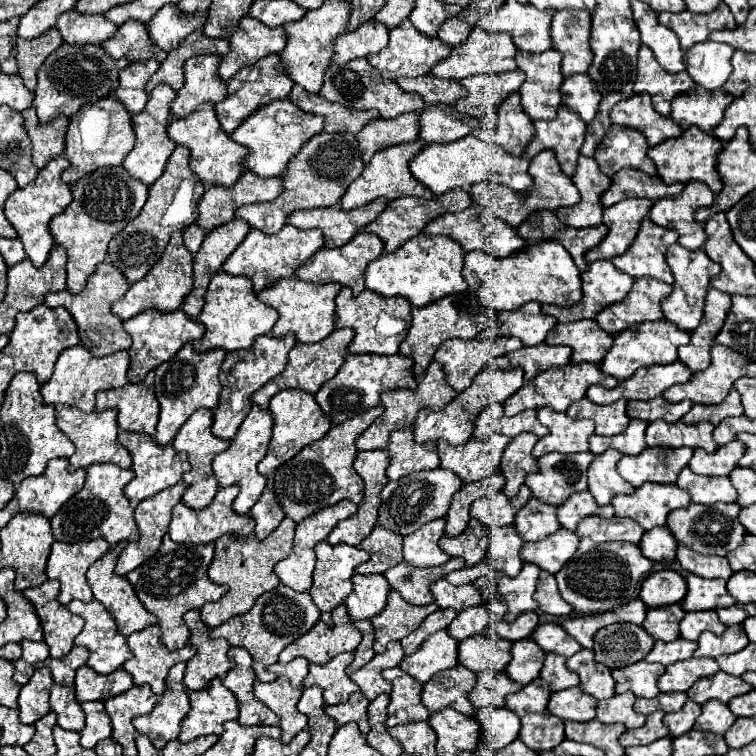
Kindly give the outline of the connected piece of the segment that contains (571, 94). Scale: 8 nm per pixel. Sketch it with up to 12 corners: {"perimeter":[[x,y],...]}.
{"perimeter":[[588,74],[566,78],[564,106],[586,124],[596,116],[600,92]]}

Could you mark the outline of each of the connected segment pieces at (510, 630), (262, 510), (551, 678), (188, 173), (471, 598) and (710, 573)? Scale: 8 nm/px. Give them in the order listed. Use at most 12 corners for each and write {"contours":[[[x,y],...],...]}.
{"contours":[[[536,612],[498,622],[496,632],[510,642],[524,640],[538,626]],[[272,478],[252,506],[258,540],[276,530],[286,518],[276,502]],[[546,654],[540,678],[552,692],[578,686],[566,658]],[[178,146],[148,200],[108,246],[108,262],[138,282],[160,260],[174,230],[164,226],[190,150]],[[446,578],[432,584],[438,608],[464,610],[482,604],[474,584],[454,586]],[[678,546],[684,570],[704,578],[732,576],[726,558],[702,556],[688,546]]]}

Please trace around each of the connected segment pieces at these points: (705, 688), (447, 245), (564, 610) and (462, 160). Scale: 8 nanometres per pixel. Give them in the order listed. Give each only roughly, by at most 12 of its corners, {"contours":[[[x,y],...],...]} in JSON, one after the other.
{"contours":[[[718,672],[700,678],[688,698],[730,702],[750,692],[742,678]],[[418,234],[366,268],[366,288],[420,308],[468,288],[464,250]],[[540,574],[534,598],[554,616],[572,614],[558,592],[556,578]],[[466,136],[426,144],[410,170],[438,196],[478,182],[532,188],[526,158]]]}

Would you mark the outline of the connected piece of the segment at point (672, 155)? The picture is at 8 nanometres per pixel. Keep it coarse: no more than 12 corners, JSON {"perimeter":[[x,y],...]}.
{"perimeter":[[690,126],[652,146],[648,156],[666,184],[698,180],[714,194],[724,144]]}

